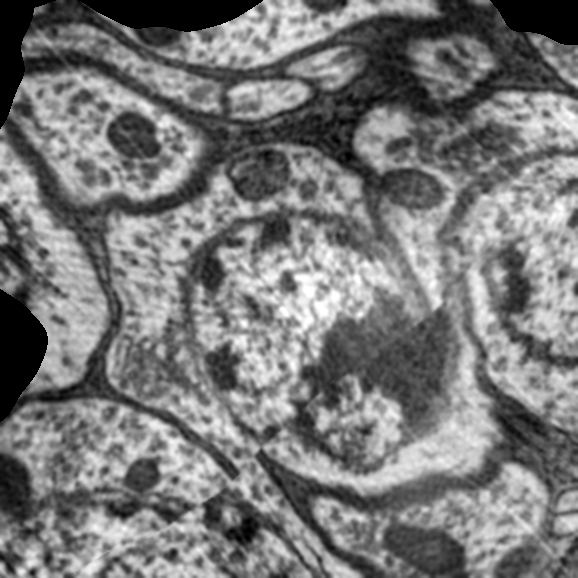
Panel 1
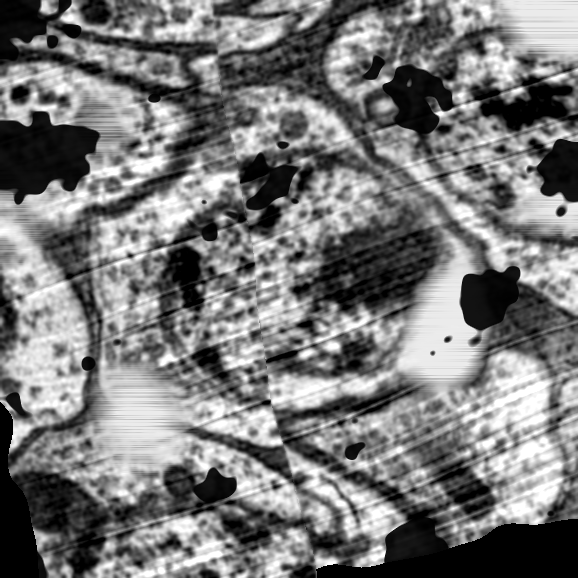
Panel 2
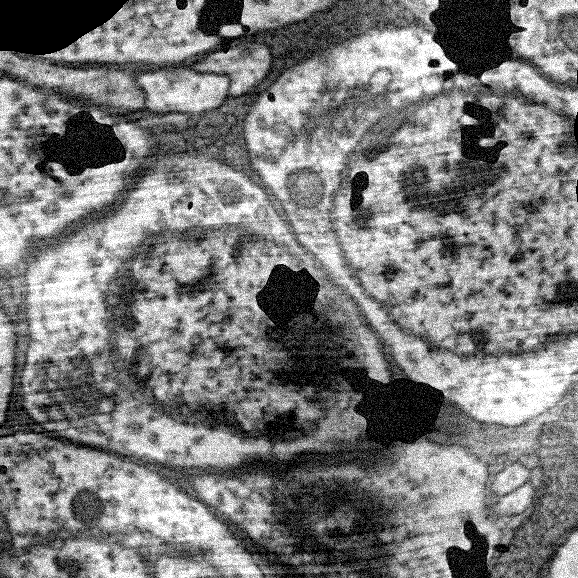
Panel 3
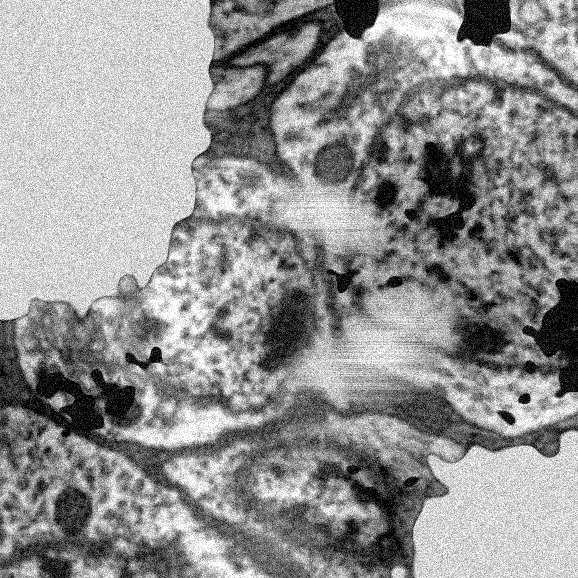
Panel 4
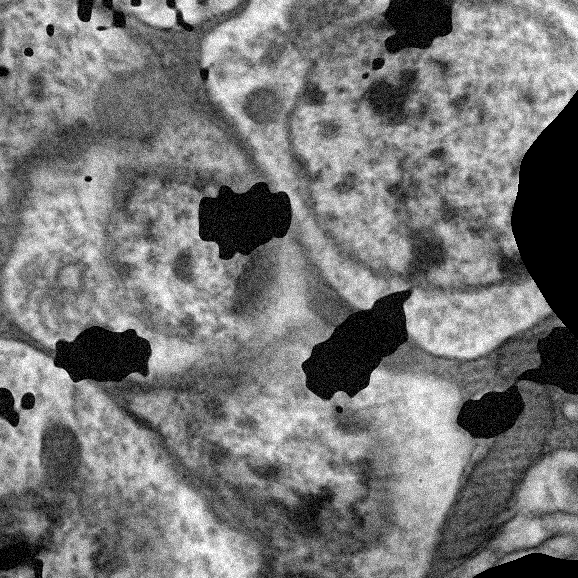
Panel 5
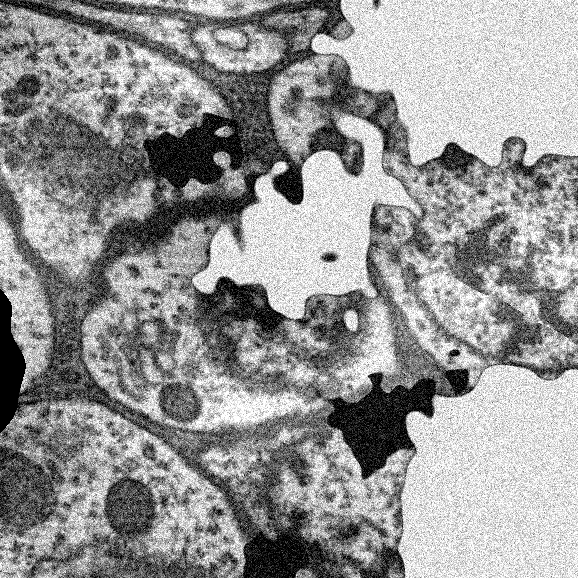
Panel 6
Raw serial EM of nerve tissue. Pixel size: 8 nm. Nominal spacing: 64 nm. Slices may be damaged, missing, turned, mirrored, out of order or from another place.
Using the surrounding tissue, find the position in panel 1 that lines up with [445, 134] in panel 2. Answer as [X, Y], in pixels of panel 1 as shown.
[464, 231]

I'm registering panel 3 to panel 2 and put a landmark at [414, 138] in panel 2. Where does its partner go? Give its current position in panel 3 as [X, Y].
[332, 227]

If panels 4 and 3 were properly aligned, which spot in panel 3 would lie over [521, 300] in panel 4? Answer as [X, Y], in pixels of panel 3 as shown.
[510, 300]

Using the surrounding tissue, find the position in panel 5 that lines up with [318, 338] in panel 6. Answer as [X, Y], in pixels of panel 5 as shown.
[225, 285]

